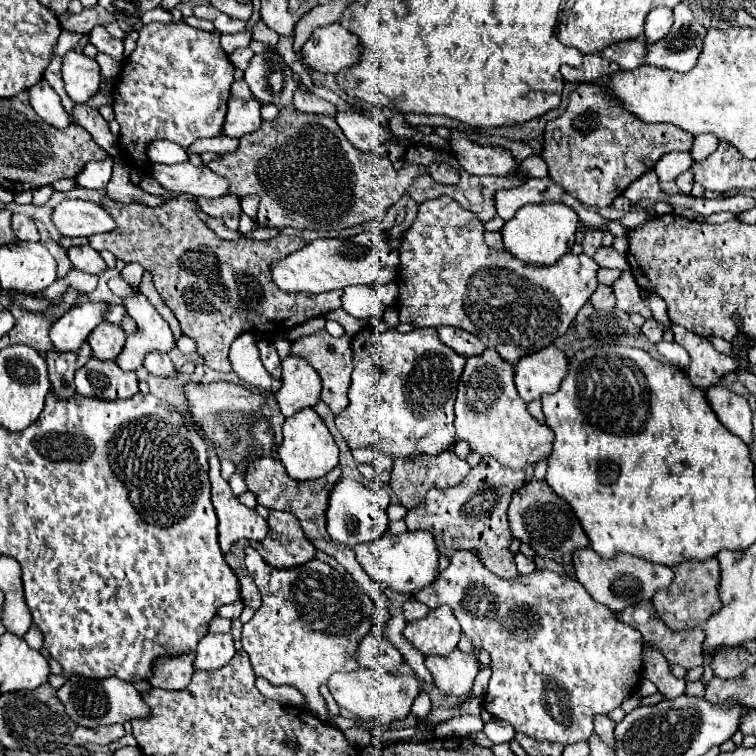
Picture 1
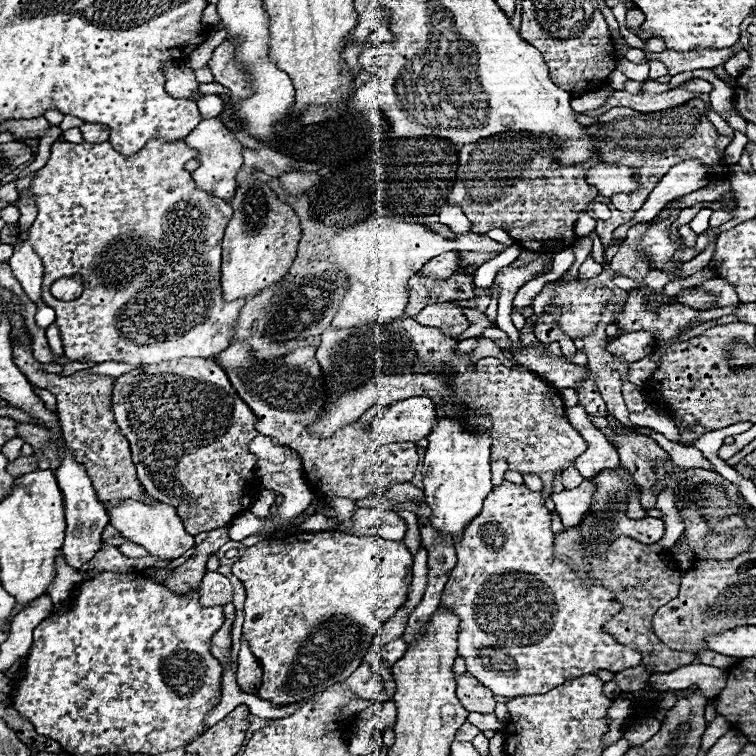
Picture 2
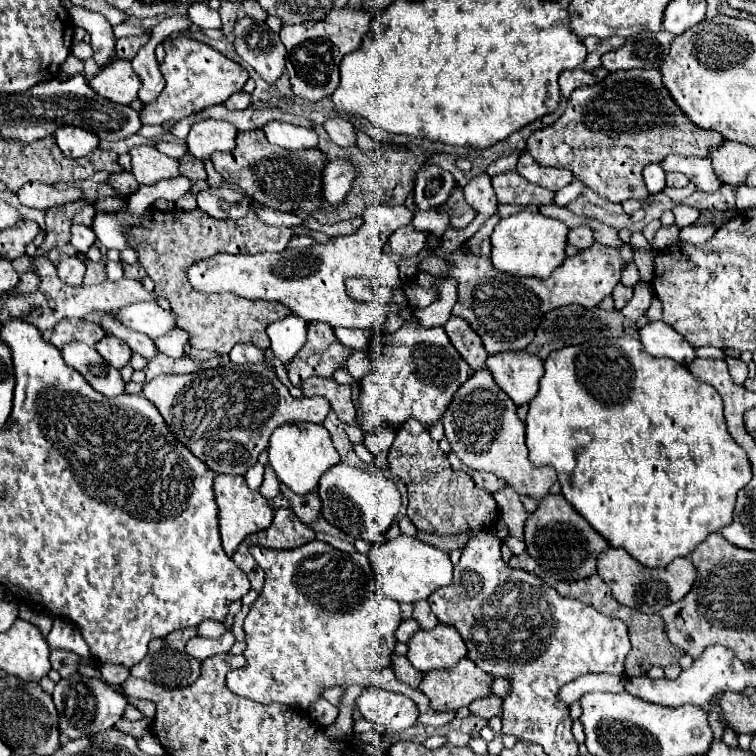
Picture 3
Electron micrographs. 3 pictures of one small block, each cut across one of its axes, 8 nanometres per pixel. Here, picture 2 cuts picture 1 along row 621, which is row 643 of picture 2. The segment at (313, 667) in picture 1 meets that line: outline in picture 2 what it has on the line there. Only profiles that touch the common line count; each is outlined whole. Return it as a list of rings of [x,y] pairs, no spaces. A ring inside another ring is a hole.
[[[328,530],[328,532],[300,532],[294,536],[288,536],[284,540],[262,540],[250,548],[246,548],[246,552],[242,554],[242,558],[232,566],[232,574],[244,584],[246,588],[246,620],[244,620],[244,636],[250,642],[250,650],[252,654],[258,658],[260,666],[262,666],[262,684],[258,690],[258,696],[262,700],[270,700],[274,702],[274,706],[286,706],[286,704],[294,704],[300,702],[304,698],[312,698],[318,692],[324,692],[324,688],[336,684],[336,682],[344,682],[356,668],[358,664],[364,660],[364,656],[368,654],[374,638],[378,636],[380,628],[384,622],[388,622],[394,612],[406,602],[406,594],[412,582],[412,554],[408,552],[408,548],[404,546],[404,542],[400,540],[384,540],[380,536],[350,536],[338,530]]]

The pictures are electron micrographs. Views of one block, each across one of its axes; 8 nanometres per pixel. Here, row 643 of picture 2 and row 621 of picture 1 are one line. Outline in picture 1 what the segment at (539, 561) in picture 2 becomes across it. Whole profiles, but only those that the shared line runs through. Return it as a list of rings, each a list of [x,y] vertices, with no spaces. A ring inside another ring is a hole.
[[[466,550],[466,552],[456,552],[450,560],[450,566],[446,570],[442,570],[438,574],[438,578],[428,586],[428,588],[422,588],[420,592],[416,592],[416,600],[424,602],[430,610],[436,610],[440,608],[442,604],[450,606],[456,620],[460,622],[462,626],[462,632],[472,640],[472,646],[476,652],[488,652],[490,654],[490,668],[492,668],[492,676],[490,676],[490,686],[488,686],[488,692],[484,696],[484,708],[494,716],[494,718],[500,718],[504,720],[506,724],[514,726],[516,732],[520,734],[526,734],[534,740],[548,740],[548,742],[560,742],[564,746],[568,744],[574,744],[574,742],[586,742],[590,738],[590,734],[594,732],[594,716],[598,714],[608,714],[610,710],[618,708],[622,704],[622,700],[632,692],[632,688],[636,686],[638,678],[640,678],[640,670],[642,670],[642,636],[640,632],[636,632],[634,628],[628,628],[626,624],[620,624],[616,620],[616,616],[604,608],[604,604],[592,600],[592,596],[588,596],[588,592],[584,590],[582,584],[578,584],[574,578],[570,576],[560,576],[556,572],[550,572],[550,570],[534,570],[532,574],[526,574],[526,576],[516,576],[516,578],[510,578],[510,580],[504,580],[496,574],[492,574],[484,562],[476,556],[476,552],[472,550]]]

